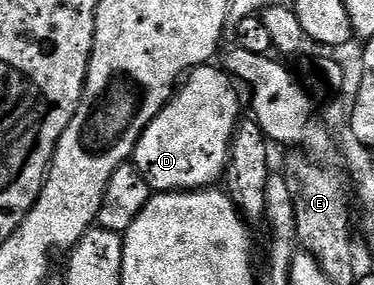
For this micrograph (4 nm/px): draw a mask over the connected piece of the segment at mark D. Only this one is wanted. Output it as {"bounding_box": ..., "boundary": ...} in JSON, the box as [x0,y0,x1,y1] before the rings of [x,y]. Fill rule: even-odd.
{"bounding_box":[133,65,241,193],"boundary":[[[200,65],[186,74],[167,106],[145,127],[135,145],[133,164],[152,190],[174,193],[205,189],[214,186],[218,182],[215,180],[227,172],[231,140],[241,117],[239,93],[231,74],[213,66]]]}

